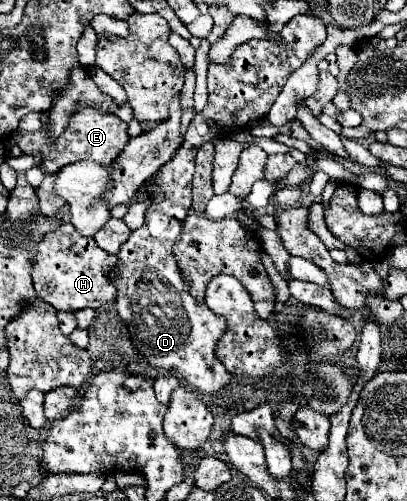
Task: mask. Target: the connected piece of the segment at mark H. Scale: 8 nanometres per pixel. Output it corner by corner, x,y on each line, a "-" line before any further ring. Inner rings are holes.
62,224
54,232
48,232
36,246
36,254
32,260
32,280
36,296
52,308
64,312
74,312
82,308
102,308
116,296
114,282
110,280
110,272
114,272
116,262
116,256
98,248
94,238
78,236
72,224
-
60,262
68,262
62,274

